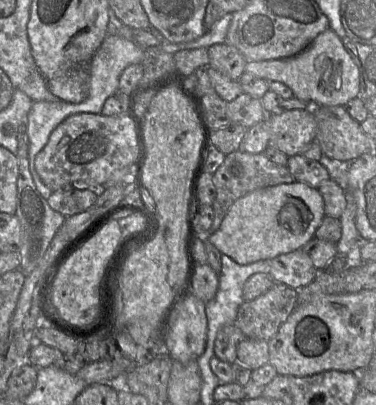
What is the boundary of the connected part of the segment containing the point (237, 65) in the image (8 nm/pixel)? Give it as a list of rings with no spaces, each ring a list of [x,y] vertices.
[[[227,43],[214,44],[208,48],[209,65],[228,78],[239,81],[244,73],[246,58]]]

